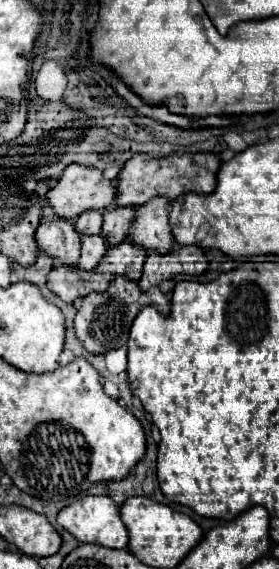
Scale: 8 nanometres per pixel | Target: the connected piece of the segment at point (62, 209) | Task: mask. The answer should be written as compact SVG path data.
M70 164L58 184L48 192L48 202L54 206L56 216L76 218L90 208L108 208L114 196L116 180L106 180L100 168Z

